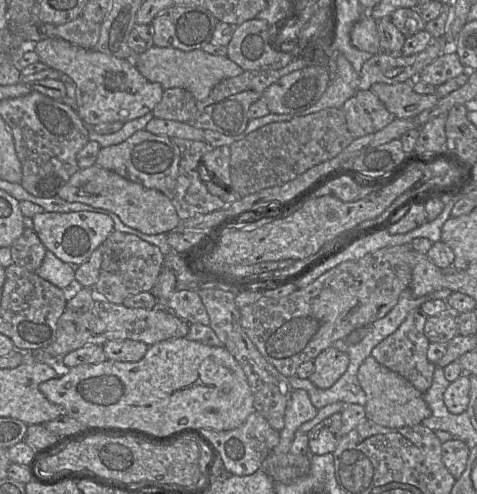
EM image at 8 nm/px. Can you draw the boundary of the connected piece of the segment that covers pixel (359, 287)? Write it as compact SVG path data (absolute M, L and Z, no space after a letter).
M411 243L380 248L372 253L365 255L360 259L353 261L346 261L337 265L336 267L332 268L331 270L325 272L323 275L318 277L307 287L302 289L297 289L296 291L285 297L281 297L278 299L263 298L255 303L244 306L243 308L240 309L241 326L246 335L248 336L248 338L259 350L259 352L281 374L283 374L287 378L296 376L297 369L302 363L310 360L313 361L323 350L331 347L337 340L345 339L355 329L365 325L369 325L374 321L383 318L397 304L401 293L405 289L409 288L410 282L412 280L413 268L414 268L414 256Z

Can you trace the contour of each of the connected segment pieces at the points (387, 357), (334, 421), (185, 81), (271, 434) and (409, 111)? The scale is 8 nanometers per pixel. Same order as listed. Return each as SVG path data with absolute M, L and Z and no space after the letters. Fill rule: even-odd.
M418 307L411 310L397 330L375 346L371 356L381 365L399 374L409 381L421 393L425 393L432 384L436 364L429 361L427 350L430 341L424 334L428 316Z
M342 413L324 419L308 432L309 452L312 455L333 453L340 440Z
M149 45L145 52L136 56L135 66L147 80L161 84L164 90L183 88L199 101L205 100L221 81L239 76L244 71L227 56L212 55L202 49L182 51L155 45Z
M257 411L251 413L241 426L233 430L200 429L200 431L215 446L227 471L237 476L250 475L261 469L265 459L280 441L280 432L272 428L266 418Z
M411 82L375 83L370 90L396 118L415 118L422 111L433 107L438 101L436 94L416 93Z

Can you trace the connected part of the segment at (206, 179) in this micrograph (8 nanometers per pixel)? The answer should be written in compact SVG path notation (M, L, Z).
M221 146L214 148L201 158L200 166L205 165L208 171L208 174L203 177L203 183L214 196L222 197L225 193L233 191L230 178L230 156L230 146Z

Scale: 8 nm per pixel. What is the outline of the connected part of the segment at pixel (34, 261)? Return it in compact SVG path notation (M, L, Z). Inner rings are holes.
M25 227L22 235L10 246L14 263L36 272L47 252L35 231Z

